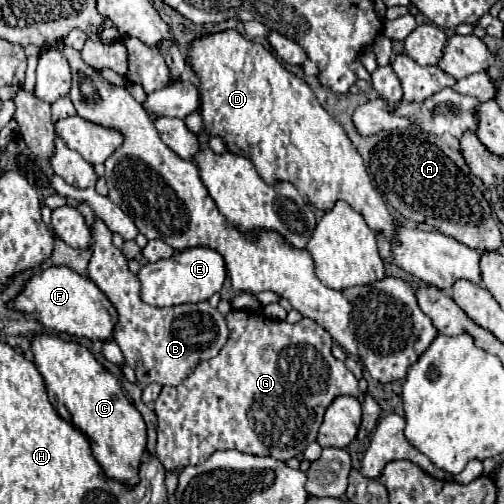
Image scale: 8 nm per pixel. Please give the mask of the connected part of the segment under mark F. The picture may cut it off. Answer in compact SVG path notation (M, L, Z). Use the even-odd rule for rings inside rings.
M50 266L40 274L32 274L24 288L8 302L12 310L24 314L38 314L38 322L54 332L70 336L84 336L90 340L112 340L118 314L100 288L86 276L76 274L68 266Z

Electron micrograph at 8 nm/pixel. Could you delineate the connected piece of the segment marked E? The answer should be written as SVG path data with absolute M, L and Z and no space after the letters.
M188 248L182 250L176 258L158 260L154 264L142 266L138 272L142 282L142 300L150 306L176 306L176 304L190 304L190 302L204 302L214 292L220 292L226 280L226 262L224 258L212 248Z

